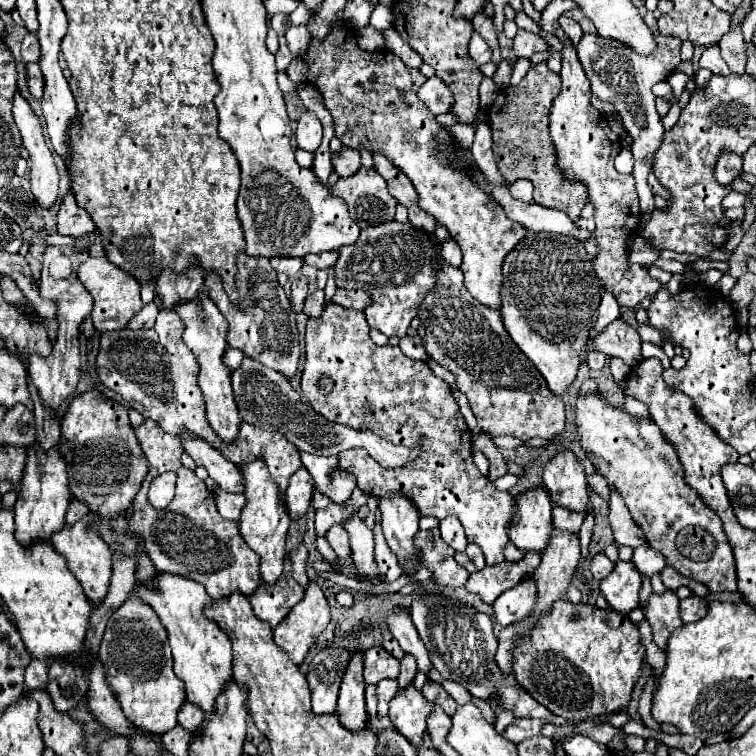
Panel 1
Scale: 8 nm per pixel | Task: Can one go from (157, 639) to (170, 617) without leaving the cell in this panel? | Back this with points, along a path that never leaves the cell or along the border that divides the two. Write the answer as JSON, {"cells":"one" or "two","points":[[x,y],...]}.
{"cells":"two","points":[[138,597],[153,608],[153,611],[159,616],[163,627],[167,630],[168,642],[172,649],[175,675]]}

